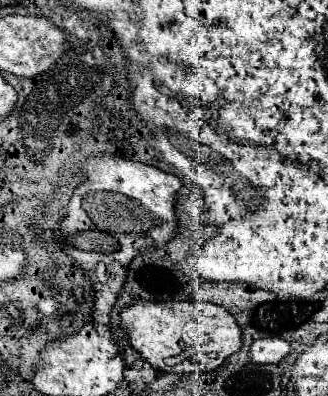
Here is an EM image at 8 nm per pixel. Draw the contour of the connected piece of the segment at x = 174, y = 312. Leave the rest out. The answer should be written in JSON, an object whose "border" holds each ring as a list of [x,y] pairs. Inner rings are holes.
{"border":[[[137,301],[121,313],[131,345],[159,371],[207,373],[239,353],[243,333],[235,317],[215,303]]]}

